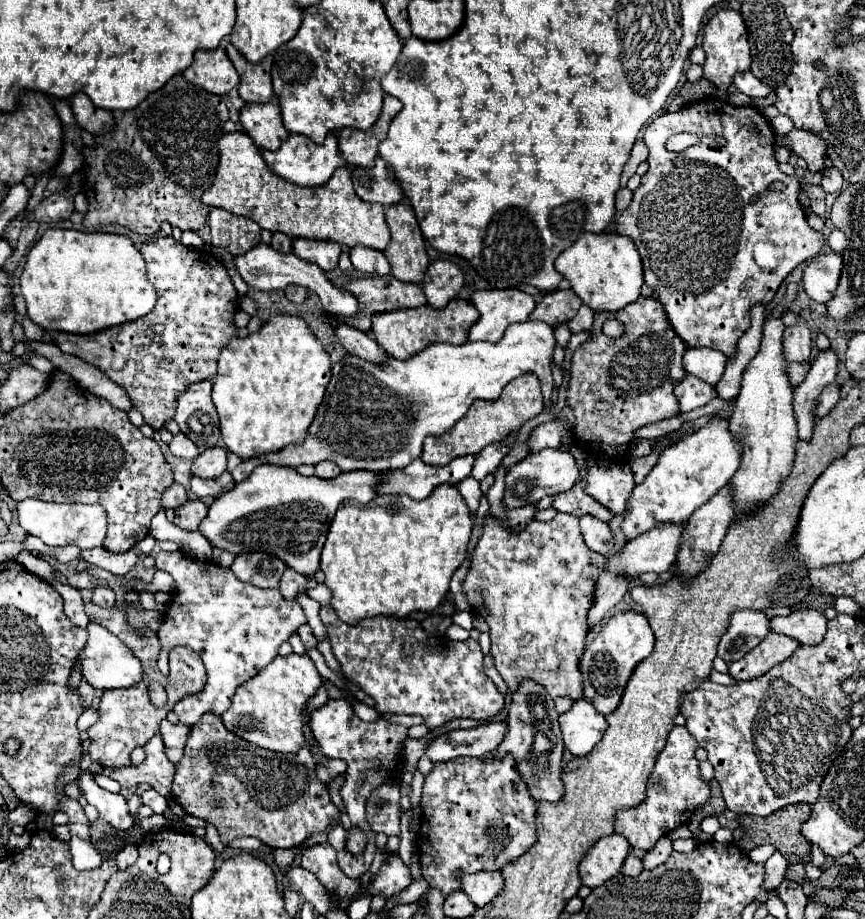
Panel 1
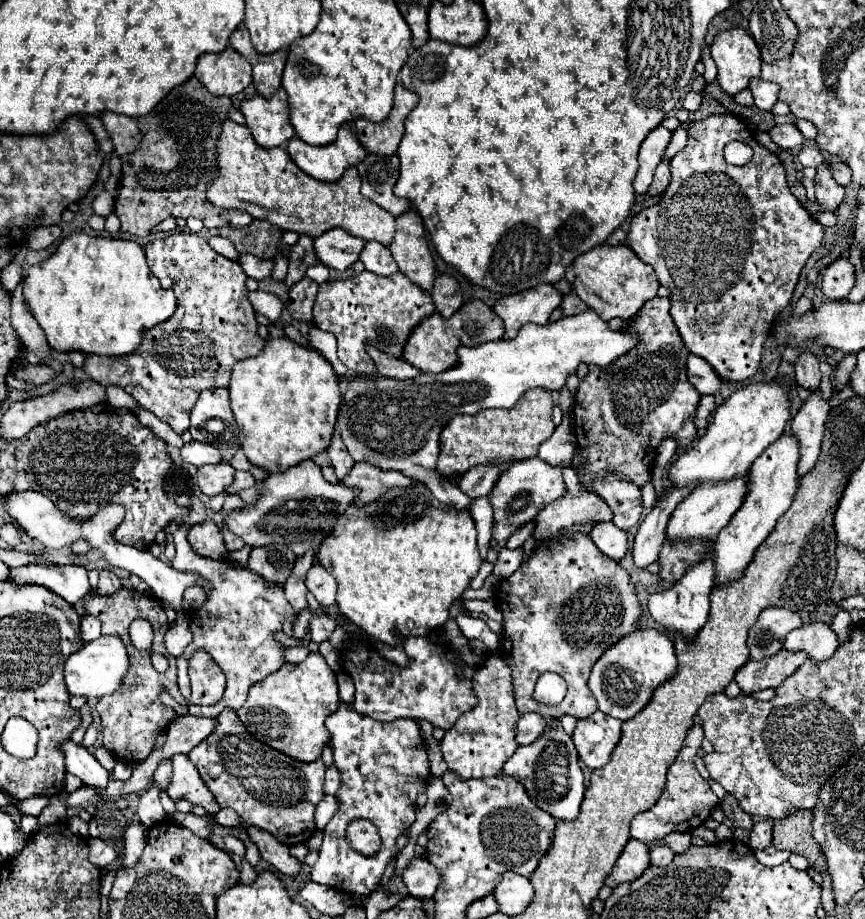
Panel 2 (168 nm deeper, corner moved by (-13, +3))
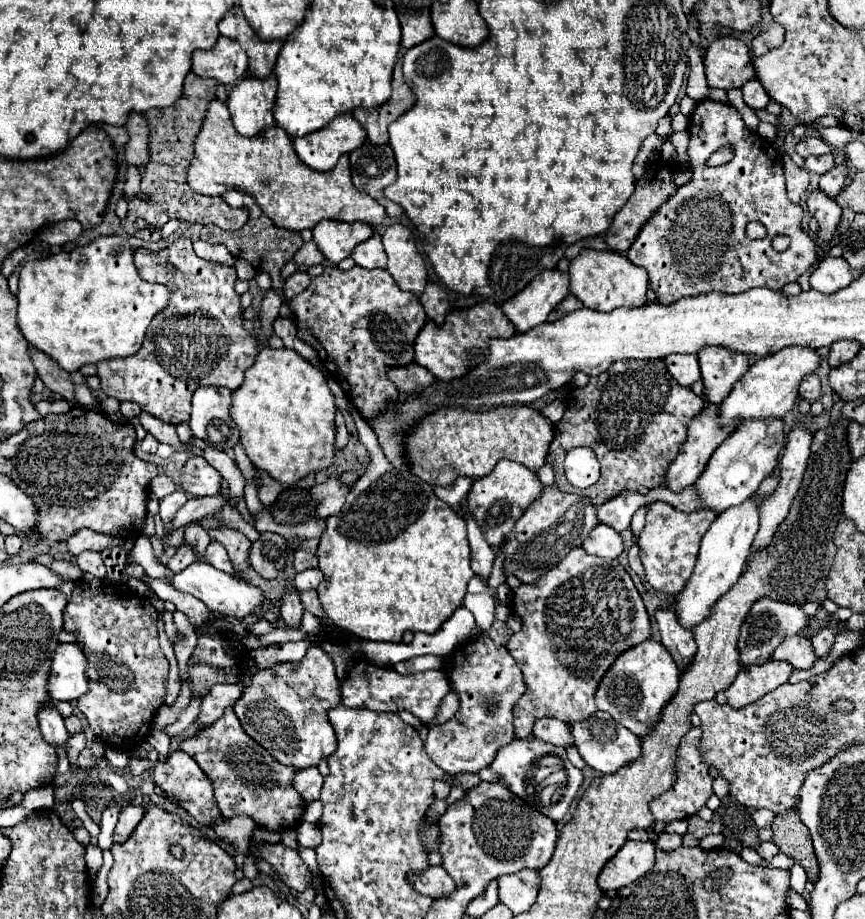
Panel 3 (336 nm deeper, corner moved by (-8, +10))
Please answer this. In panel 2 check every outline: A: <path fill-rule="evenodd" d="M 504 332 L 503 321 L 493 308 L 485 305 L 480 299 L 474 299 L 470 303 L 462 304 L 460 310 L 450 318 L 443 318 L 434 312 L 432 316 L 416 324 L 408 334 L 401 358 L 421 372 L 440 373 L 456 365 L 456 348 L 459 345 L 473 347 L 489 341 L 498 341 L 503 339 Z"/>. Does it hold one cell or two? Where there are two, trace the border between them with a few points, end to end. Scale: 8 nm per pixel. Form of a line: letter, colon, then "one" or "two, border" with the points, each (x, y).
A: one

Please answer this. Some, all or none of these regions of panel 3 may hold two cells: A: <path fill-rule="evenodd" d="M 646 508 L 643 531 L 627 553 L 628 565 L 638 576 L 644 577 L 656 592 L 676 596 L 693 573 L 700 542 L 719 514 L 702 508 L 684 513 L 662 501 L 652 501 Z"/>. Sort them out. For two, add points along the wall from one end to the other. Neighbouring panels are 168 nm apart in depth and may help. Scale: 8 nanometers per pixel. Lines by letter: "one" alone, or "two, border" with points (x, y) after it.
A: two, border (635, 541), (644, 569), (644, 576)

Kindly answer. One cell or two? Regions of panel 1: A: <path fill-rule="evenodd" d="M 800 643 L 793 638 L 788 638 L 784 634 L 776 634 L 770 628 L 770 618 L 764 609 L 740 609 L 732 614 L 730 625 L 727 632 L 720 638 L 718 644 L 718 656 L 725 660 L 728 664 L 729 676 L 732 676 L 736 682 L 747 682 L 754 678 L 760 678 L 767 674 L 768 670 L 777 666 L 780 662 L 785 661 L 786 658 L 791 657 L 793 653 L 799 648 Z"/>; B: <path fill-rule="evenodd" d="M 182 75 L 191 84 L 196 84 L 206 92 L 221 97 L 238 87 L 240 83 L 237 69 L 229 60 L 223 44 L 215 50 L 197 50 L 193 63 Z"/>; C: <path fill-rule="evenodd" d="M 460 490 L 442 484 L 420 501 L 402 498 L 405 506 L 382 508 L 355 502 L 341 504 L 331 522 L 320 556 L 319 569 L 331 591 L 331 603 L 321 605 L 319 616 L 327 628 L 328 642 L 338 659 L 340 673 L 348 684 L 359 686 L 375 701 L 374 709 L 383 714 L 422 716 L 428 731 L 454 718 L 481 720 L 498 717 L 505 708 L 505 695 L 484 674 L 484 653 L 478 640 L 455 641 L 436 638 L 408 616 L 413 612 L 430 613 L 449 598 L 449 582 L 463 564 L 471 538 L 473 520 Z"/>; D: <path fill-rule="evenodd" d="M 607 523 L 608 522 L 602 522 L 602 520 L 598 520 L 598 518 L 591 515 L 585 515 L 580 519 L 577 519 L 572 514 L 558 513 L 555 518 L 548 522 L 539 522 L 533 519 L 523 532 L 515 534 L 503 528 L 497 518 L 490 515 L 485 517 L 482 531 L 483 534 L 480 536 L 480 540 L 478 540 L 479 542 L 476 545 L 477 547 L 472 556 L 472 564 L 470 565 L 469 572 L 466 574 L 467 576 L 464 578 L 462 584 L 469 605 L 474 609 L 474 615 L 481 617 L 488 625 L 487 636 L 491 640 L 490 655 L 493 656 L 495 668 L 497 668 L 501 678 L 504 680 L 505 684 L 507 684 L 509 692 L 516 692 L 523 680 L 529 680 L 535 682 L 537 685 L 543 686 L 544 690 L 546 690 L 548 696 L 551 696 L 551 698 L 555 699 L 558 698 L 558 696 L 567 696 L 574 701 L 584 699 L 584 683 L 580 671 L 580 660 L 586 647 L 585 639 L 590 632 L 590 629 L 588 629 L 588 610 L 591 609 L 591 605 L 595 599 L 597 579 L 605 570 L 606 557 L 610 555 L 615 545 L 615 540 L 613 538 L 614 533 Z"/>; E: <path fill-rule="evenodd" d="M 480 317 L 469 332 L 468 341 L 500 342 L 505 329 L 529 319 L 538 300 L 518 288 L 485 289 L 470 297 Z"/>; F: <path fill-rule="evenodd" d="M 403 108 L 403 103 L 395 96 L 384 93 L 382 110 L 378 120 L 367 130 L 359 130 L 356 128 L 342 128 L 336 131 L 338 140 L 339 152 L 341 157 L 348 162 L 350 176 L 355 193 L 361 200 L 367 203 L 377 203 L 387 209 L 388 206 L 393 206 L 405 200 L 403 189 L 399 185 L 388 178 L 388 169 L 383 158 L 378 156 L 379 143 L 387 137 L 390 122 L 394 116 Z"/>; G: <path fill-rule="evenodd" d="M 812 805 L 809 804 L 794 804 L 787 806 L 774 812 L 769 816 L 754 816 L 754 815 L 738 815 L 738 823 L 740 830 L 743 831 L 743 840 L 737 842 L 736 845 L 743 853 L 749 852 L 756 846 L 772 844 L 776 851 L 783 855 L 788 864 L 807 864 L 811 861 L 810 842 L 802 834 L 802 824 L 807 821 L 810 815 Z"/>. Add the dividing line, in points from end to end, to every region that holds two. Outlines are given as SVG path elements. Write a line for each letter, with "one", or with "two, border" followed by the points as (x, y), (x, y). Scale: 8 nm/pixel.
A: two, border (771, 630), (753, 649), (728, 664)
B: one
C: two, border (330, 604), (330, 608), (341, 619), (351, 625), (375, 615), (398, 618), (407, 617)
D: two, border (580, 519), (579, 528), (582, 540), (590, 549), (605, 557)
E: one
F: two, border (377, 154), (371, 166), (355, 164), (349, 166)
G: one

